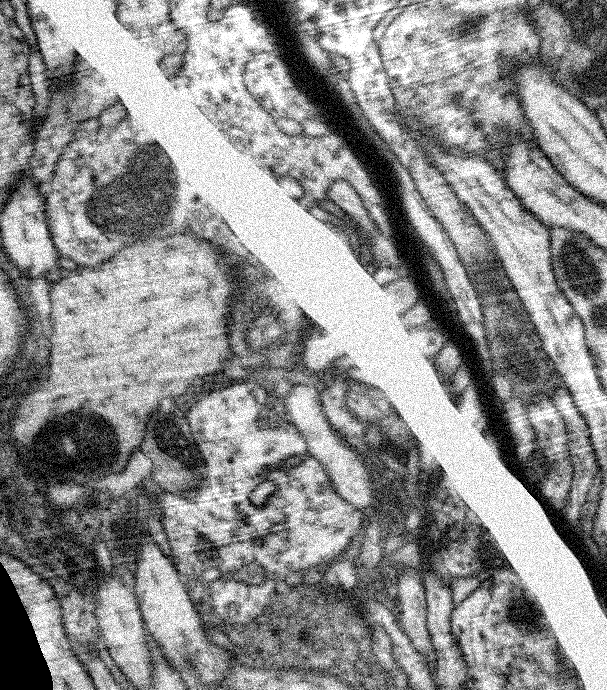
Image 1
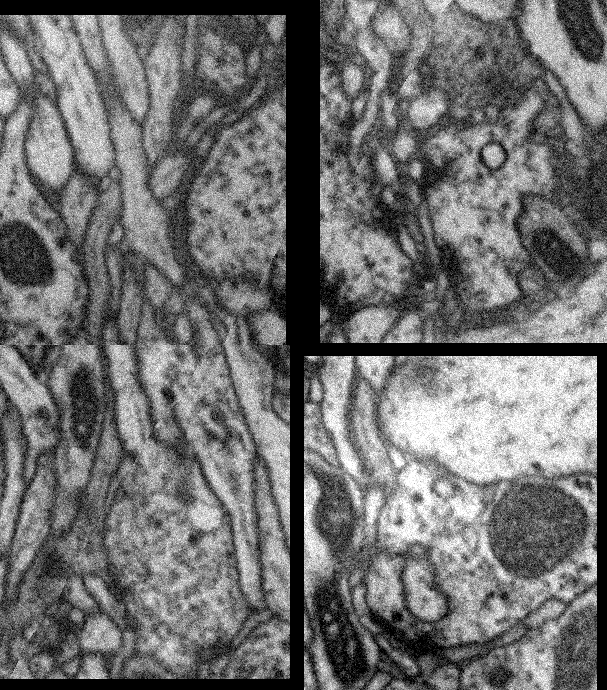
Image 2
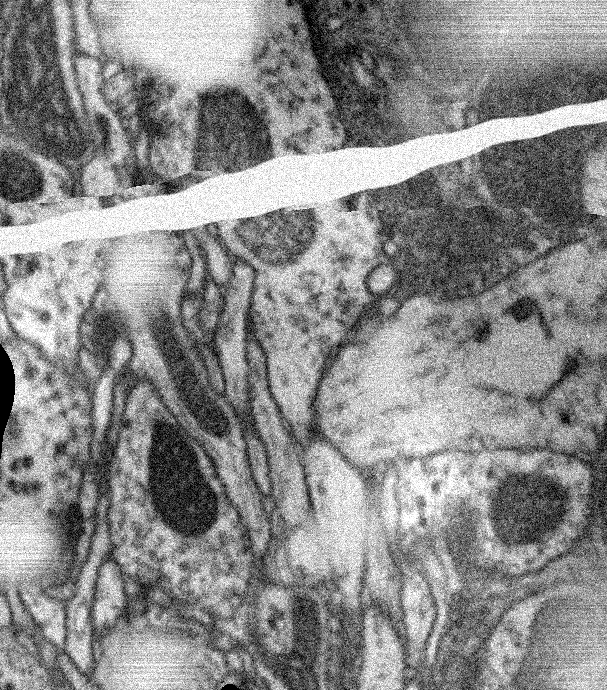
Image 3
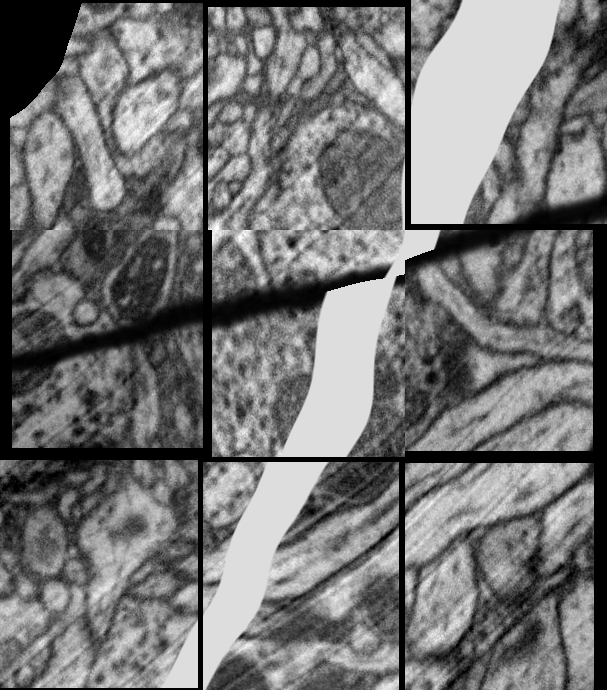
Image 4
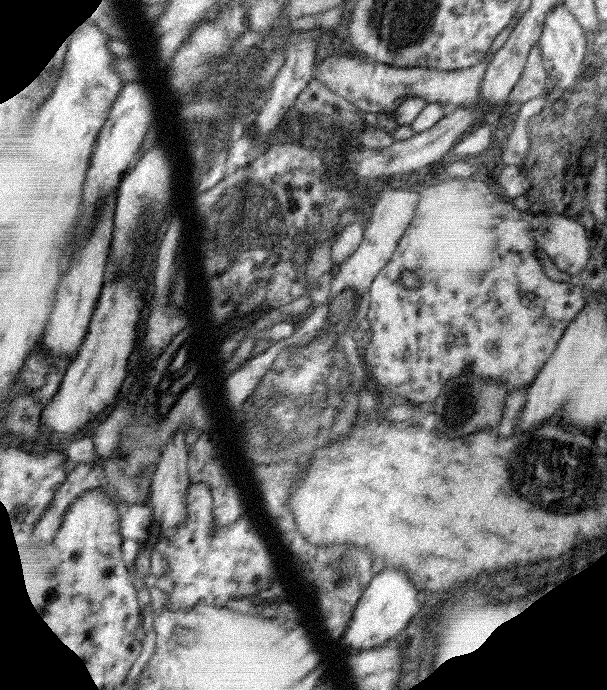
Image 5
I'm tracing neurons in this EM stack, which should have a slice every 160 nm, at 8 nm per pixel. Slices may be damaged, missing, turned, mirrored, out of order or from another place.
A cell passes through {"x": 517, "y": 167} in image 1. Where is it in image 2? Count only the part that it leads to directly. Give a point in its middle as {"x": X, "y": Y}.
{"x": 34, "y": 403}

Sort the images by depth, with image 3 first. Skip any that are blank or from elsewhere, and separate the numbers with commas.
3, 2, 1, 5, 4

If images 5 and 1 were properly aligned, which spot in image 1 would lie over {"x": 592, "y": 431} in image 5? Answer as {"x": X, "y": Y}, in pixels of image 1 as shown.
{"x": 79, "y": 511}

